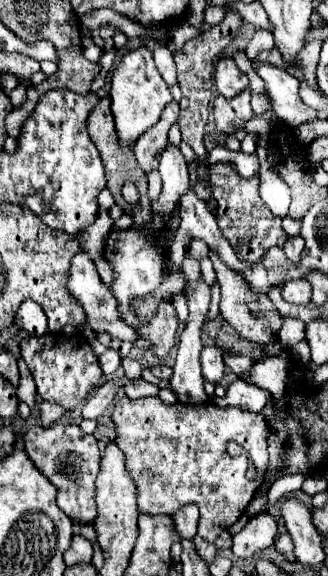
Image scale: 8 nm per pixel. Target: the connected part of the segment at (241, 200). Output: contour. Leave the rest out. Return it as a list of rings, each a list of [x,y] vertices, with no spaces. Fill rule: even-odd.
[[[212,164],[210,180],[214,186],[214,198],[218,202],[218,226],[226,238],[236,236],[234,250],[244,262],[256,262],[272,246],[280,246],[280,248],[284,246],[286,232],[280,226],[282,220],[274,216],[268,210],[268,206],[260,200],[260,194],[258,194],[260,178],[258,176],[244,180],[232,170],[230,164]],[[238,236],[258,236],[258,238],[238,238]]]

